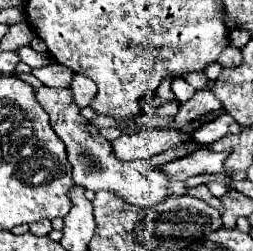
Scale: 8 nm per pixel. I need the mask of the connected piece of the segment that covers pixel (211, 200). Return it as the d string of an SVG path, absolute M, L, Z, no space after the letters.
M199 185L199 187L191 187L189 191L187 191L189 195L193 195L193 197L199 197L199 199L203 199L203 201L207 201L209 205L213 205L215 209L219 209L221 211L221 205L219 205L219 201L209 193L209 189L205 187L205 185Z

